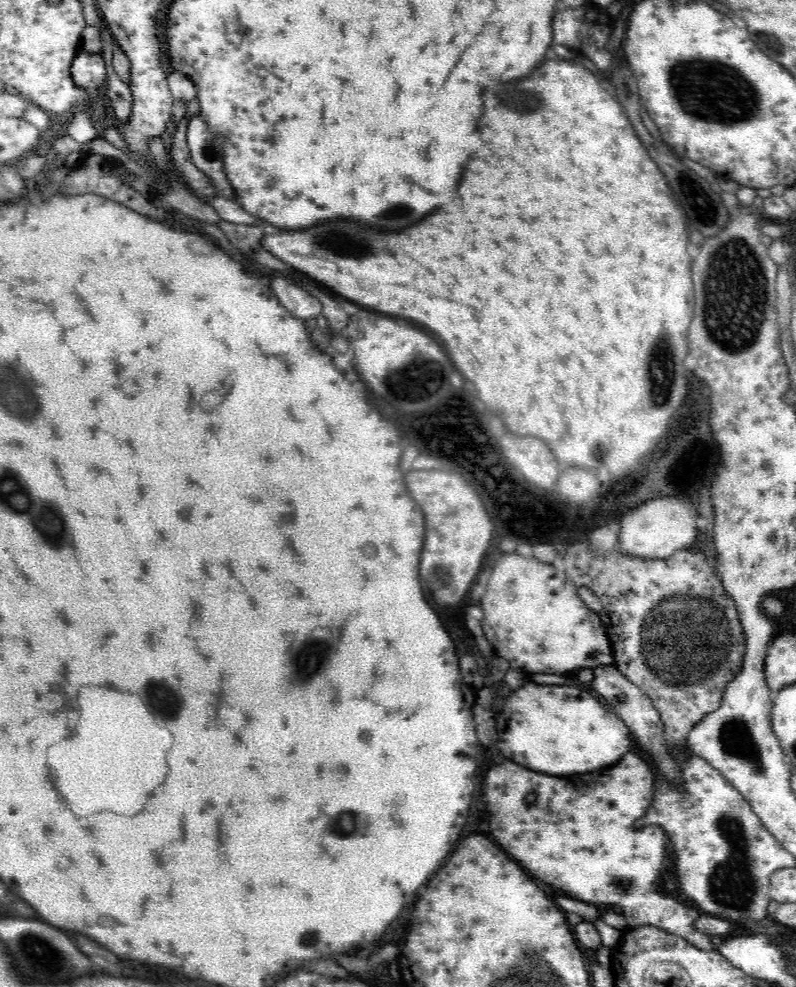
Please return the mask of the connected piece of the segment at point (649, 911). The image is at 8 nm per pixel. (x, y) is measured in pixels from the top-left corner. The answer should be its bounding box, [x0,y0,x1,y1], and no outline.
[480,750,717,950]

